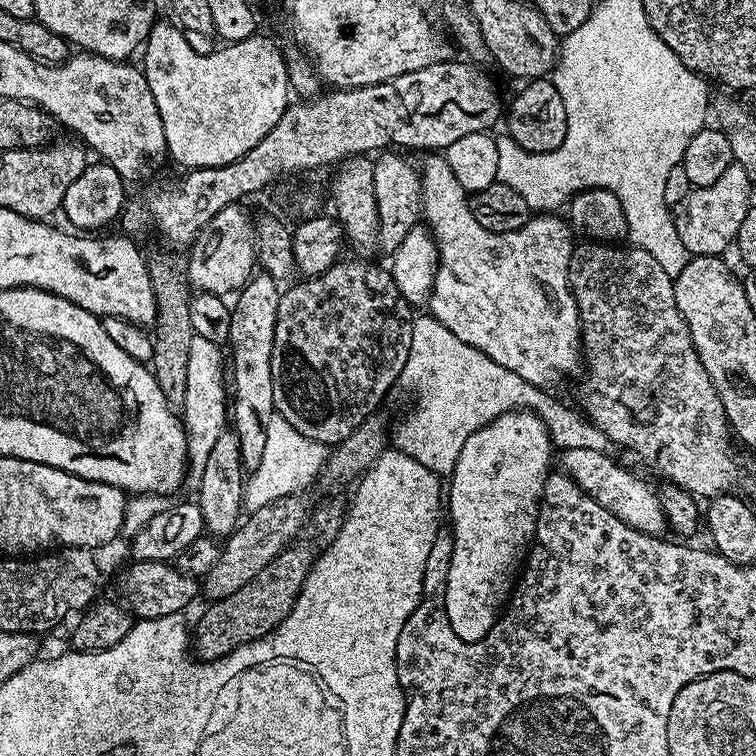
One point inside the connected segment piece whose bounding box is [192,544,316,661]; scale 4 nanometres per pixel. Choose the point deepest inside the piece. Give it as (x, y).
(261, 605)

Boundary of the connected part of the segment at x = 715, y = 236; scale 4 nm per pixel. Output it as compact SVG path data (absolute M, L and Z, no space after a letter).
M735 162L722 173L722 178L718 178L718 182L714 182L714 186L692 188L683 205L688 228L680 228L682 246L686 246L688 253L692 256L723 257L724 251L733 247L736 232L742 226L742 218L746 218L753 203L752 190L754 183L747 177L742 166Z

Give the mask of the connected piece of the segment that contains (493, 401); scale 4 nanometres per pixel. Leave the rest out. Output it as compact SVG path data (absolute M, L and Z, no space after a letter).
M431 314L417 315L413 319L410 354L398 384L412 395L416 409L406 413L391 429L394 446L441 478L451 477L458 454L462 454L462 446L466 446L466 438L470 438L474 430L482 430L482 426L494 418L517 410L536 413L548 427L548 434L557 449L608 452L613 447L612 439L579 411L576 413L570 405L548 396L552 394L526 382L526 378L518 378L514 370L498 366L498 362L486 358L482 350L466 346L462 338L450 334L450 330L446 330L446 326Z

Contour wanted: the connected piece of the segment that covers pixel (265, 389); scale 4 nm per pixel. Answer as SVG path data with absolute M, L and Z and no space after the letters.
M267 274L253 275L252 279L240 289L231 305L230 338L227 347L232 348L230 356L230 388L236 391L236 397L230 400L230 420L238 434L238 444L242 450L242 462L245 473L251 474L258 470L258 462L265 451L266 436L270 420L276 412L274 406L274 382L272 381L272 355L274 354L274 322L278 318L278 302L280 301L281 285Z

